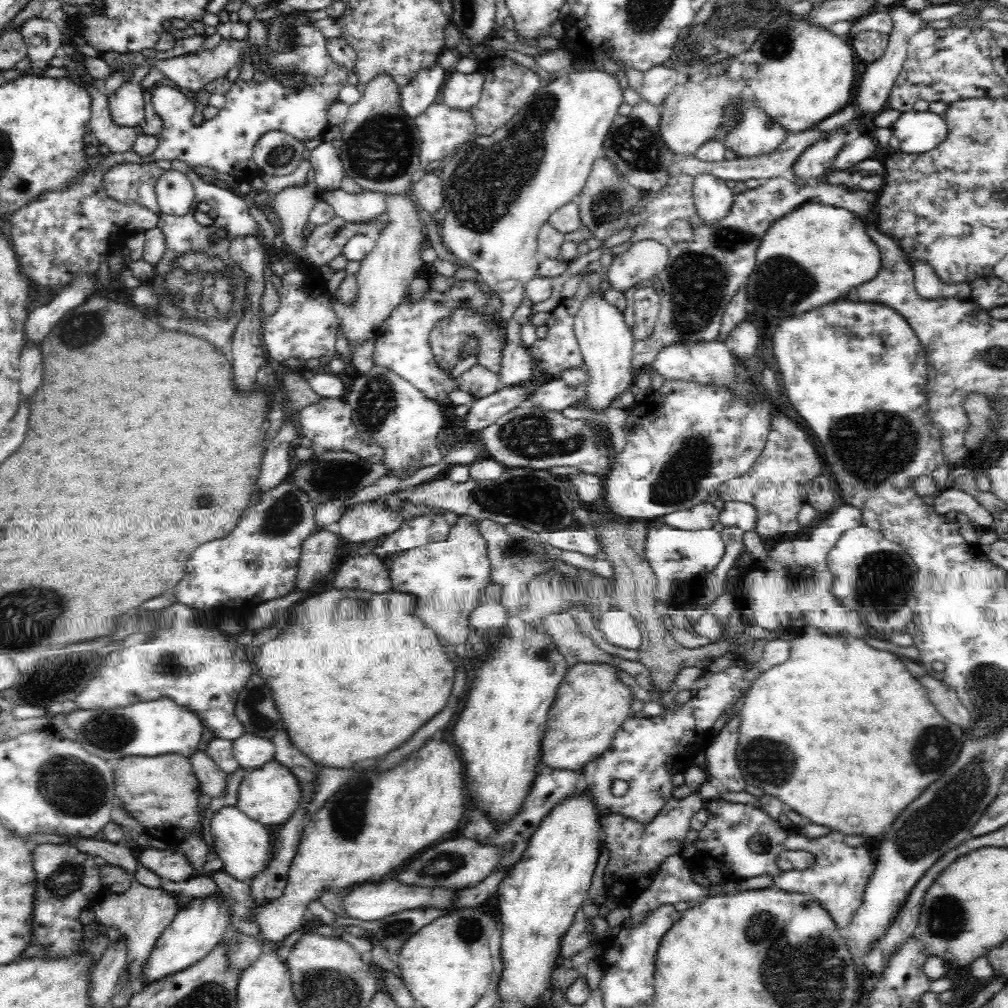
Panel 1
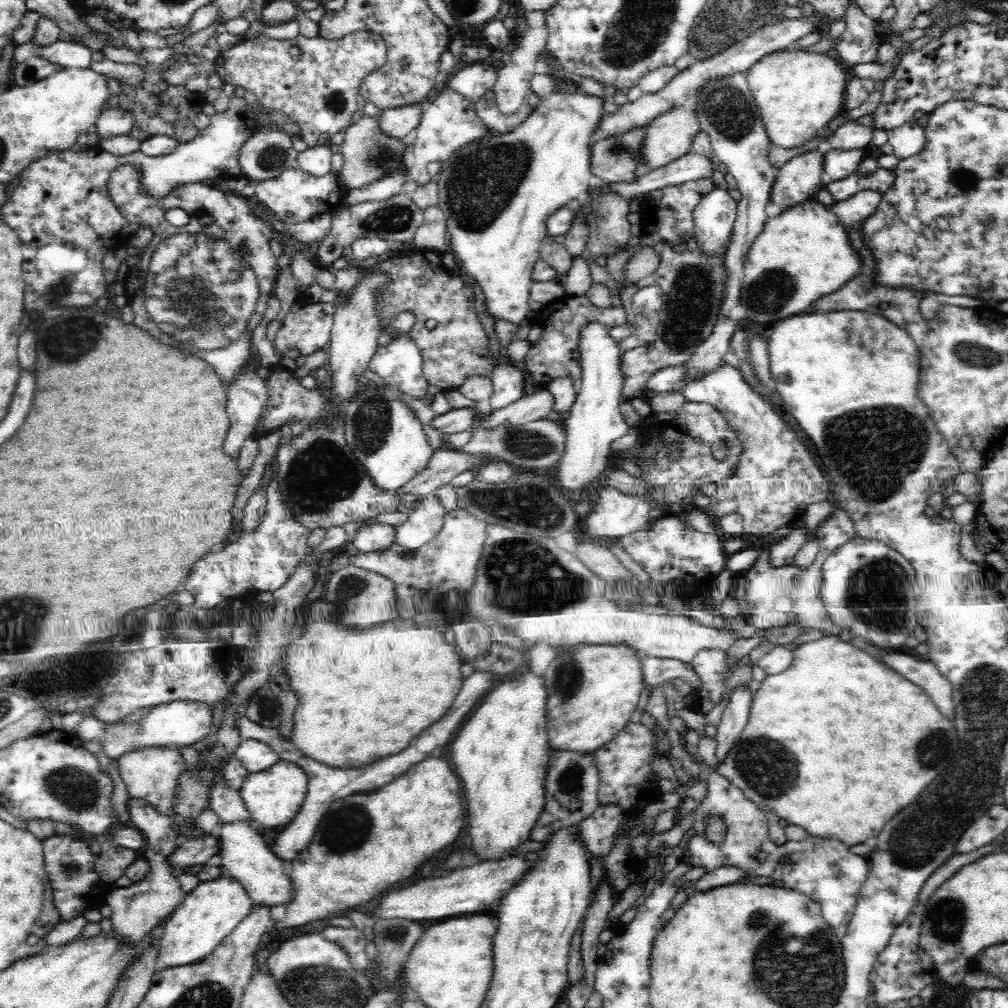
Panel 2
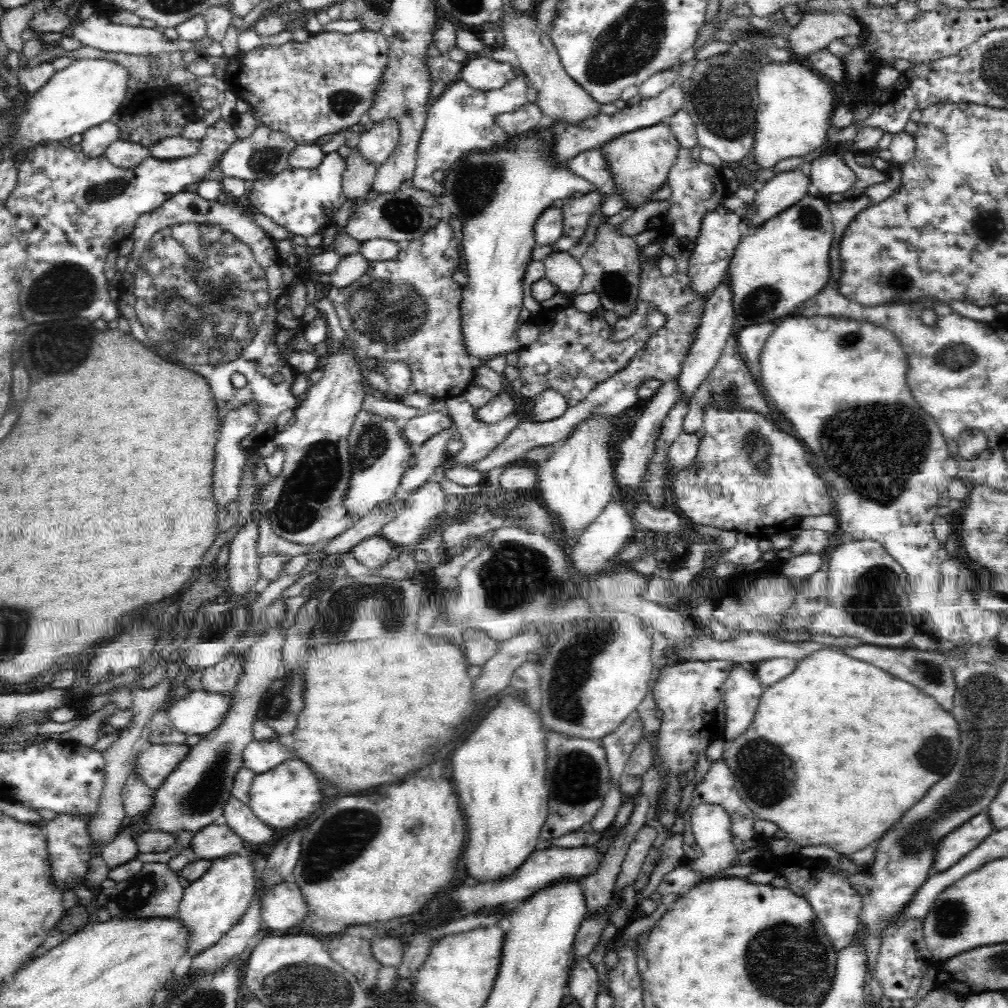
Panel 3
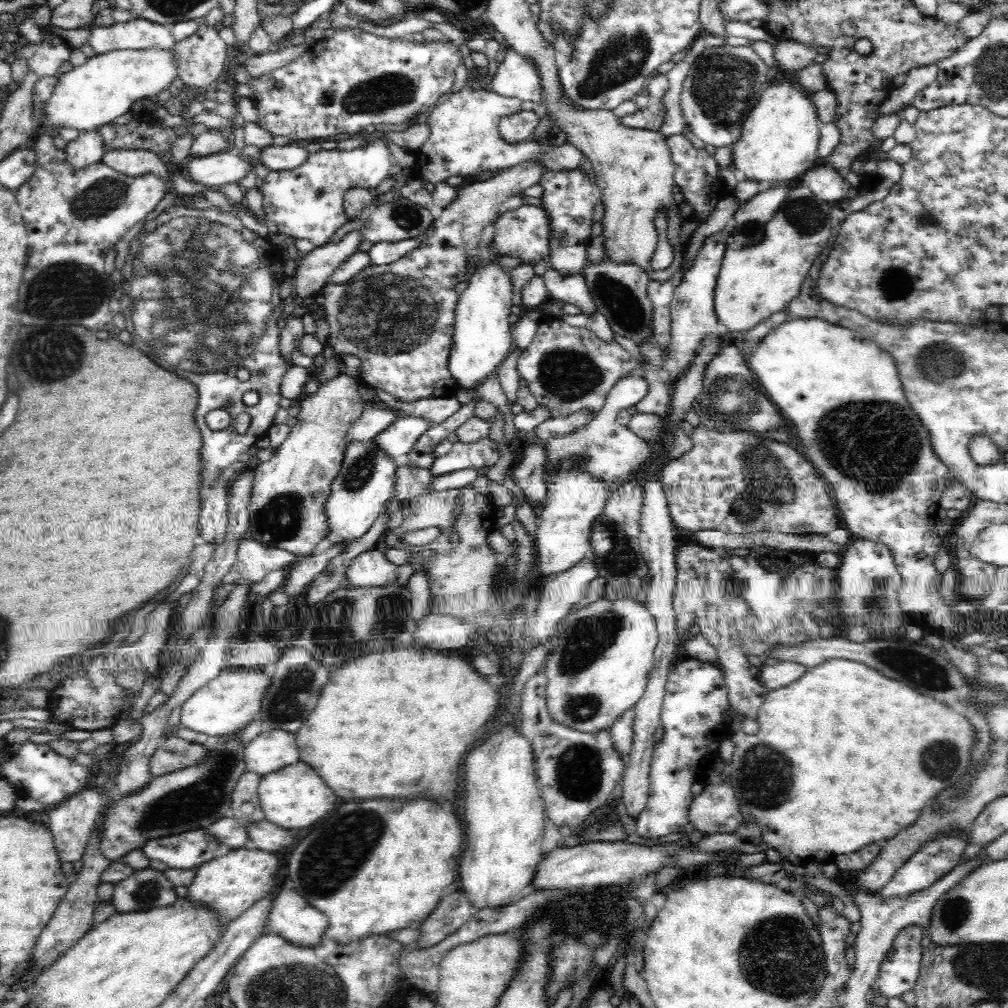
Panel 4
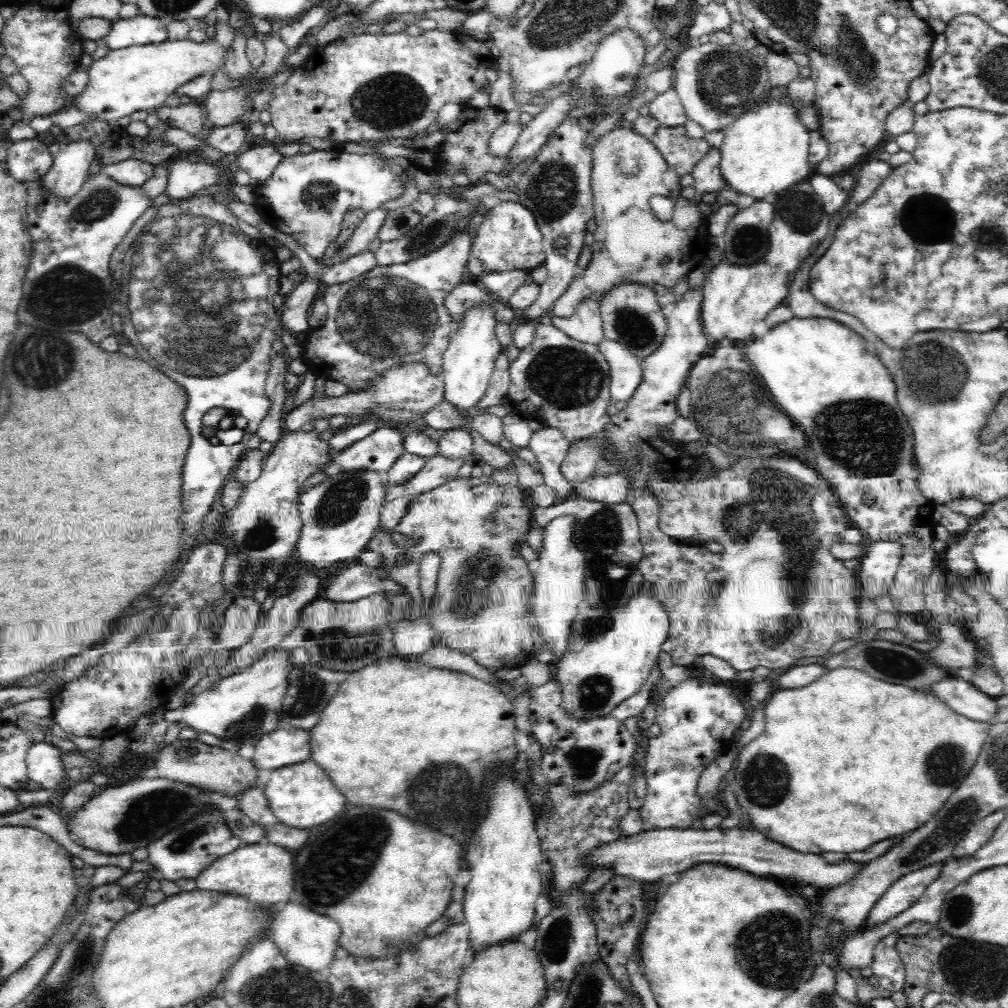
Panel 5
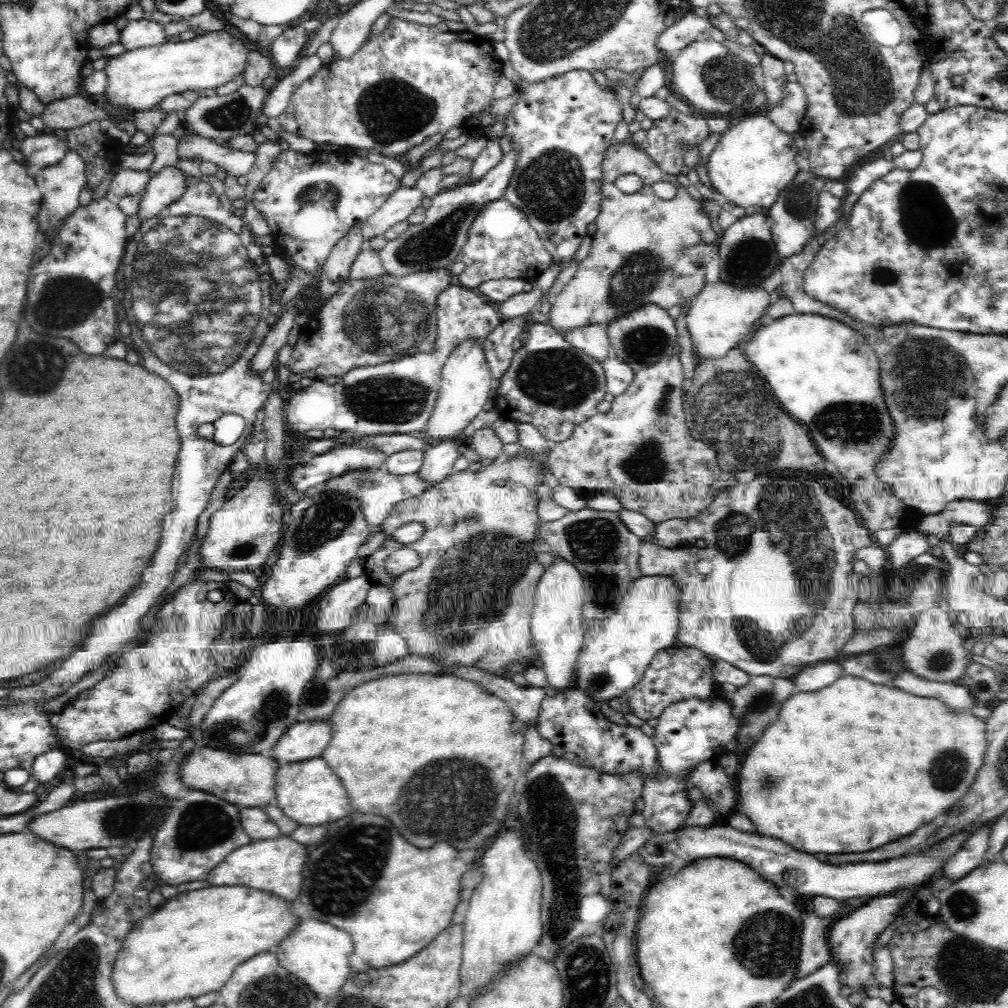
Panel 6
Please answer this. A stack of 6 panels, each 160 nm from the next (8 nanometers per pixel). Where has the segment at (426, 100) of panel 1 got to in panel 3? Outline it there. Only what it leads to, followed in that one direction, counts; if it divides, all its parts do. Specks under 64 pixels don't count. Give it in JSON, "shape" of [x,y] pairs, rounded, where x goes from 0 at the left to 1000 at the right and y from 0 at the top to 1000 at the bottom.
{"shape":[[[385,118],[375,123],[371,122],[368,129],[362,130],[357,135],[357,141],[353,148],[361,160],[369,162],[371,166],[377,166],[383,162],[391,147],[397,139],[397,128],[392,119]]]}

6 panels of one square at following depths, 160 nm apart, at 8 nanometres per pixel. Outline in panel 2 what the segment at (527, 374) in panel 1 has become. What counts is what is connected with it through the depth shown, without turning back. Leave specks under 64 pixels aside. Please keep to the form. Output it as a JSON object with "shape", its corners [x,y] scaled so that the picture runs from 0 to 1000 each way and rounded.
{"shape":[[[505,359],[496,361],[487,369],[489,390],[484,397],[487,407],[497,407],[516,397],[520,390],[520,372],[518,363],[510,363]]]}

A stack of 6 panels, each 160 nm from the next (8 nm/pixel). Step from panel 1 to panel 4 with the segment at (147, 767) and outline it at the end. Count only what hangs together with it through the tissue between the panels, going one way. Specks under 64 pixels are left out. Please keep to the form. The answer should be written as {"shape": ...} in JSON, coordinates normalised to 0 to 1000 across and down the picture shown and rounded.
{"shape":[[[171,727],[165,734],[160,735],[158,742],[149,752],[149,769],[158,771],[181,764],[185,760],[192,760],[202,754],[207,743],[200,738],[192,738]]]}

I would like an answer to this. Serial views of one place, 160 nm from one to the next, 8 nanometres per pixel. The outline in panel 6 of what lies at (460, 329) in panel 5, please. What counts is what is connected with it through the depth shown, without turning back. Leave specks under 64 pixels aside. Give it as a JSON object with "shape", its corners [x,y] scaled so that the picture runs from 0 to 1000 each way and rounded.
{"shape":[[[462,337],[452,343],[438,365],[436,393],[429,409],[429,415],[425,417],[419,434],[429,439],[450,437],[460,438],[458,427],[464,423],[464,419],[472,416],[479,409],[480,401],[484,399],[486,389],[487,372],[482,354],[476,342],[470,337]]]}

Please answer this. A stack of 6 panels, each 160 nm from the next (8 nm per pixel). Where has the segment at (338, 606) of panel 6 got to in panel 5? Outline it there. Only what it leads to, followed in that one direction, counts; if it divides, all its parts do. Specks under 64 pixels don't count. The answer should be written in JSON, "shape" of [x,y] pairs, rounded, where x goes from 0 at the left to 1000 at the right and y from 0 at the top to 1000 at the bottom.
{"shape":[[[353,560],[335,569],[321,587],[323,595],[329,597],[353,597],[368,589],[399,589],[400,581],[384,572],[378,563]]]}

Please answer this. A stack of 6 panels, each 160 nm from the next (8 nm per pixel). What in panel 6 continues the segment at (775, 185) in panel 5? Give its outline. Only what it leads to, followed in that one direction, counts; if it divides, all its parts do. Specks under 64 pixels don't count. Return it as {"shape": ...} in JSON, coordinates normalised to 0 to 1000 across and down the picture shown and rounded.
{"shape":[[[756,110],[748,111],[718,130],[702,161],[702,175],[710,193],[726,203],[759,209],[766,205],[773,191],[792,173],[788,157],[792,153],[786,133],[776,131]]]}

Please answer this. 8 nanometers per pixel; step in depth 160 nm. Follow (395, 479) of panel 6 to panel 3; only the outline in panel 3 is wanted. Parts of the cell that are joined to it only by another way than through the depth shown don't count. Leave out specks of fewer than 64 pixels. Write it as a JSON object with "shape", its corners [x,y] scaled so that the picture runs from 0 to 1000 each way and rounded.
{"shape":[[[459,392],[442,397],[440,409],[444,411],[450,425],[456,430],[458,444],[449,452],[443,454],[443,462],[450,458],[468,460],[486,450],[492,442],[507,430],[507,427],[518,418],[518,412],[507,410],[492,421],[478,421],[472,414],[472,407]]]}

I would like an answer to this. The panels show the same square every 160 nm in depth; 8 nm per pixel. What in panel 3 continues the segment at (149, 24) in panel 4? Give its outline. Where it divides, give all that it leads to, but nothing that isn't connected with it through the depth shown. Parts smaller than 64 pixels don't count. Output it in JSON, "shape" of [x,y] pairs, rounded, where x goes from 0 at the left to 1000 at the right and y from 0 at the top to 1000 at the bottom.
{"shape":[[[97,11],[90,15],[84,21],[80,23],[73,23],[73,19],[69,22],[69,29],[75,40],[79,40],[83,46],[91,46],[91,48],[97,48],[101,52],[121,52],[121,54],[141,54],[156,56],[159,52],[173,52],[179,50],[179,52],[185,52],[186,50],[198,49],[201,53],[205,53],[209,56],[218,57],[221,56],[221,47],[217,42],[210,40],[204,34],[194,42],[185,42],[185,40],[169,41],[161,30],[157,28],[146,28],[141,25],[129,26],[123,24],[114,24],[108,20],[108,15],[99,14]]]}

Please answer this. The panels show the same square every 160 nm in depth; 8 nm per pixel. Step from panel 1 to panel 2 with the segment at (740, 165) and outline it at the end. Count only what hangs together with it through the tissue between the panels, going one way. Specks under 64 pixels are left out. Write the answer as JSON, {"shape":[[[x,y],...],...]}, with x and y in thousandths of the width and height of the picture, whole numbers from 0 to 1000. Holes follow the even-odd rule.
{"shape":[[[847,119],[836,122],[819,141],[825,148],[857,149],[866,139],[866,128]],[[687,149],[662,165],[643,171],[636,177],[625,181],[602,182],[602,187],[617,197],[632,197],[633,194],[656,190],[661,187],[672,187],[676,183],[706,176],[708,164],[705,159],[688,152]]]}

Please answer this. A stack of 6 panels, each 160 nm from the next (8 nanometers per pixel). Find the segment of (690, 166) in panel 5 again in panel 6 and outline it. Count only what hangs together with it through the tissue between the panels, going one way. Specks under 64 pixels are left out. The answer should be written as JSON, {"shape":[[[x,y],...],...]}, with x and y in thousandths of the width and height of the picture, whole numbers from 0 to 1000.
{"shape":[[[665,108],[664,112],[655,119],[649,120],[647,127],[642,130],[640,141],[635,144],[639,152],[663,174],[672,175],[679,165],[679,153],[683,147],[696,143],[704,131],[700,117],[691,114],[682,114],[672,108]]]}

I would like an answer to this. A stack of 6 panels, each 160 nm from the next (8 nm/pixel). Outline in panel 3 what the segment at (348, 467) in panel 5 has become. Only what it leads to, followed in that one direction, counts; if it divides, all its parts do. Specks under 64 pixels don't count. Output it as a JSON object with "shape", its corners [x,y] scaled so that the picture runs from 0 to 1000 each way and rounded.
{"shape":[[[419,409],[417,413],[408,415],[399,424],[399,433],[403,438],[413,446],[419,442],[430,431],[448,424],[448,418],[442,409]]]}

